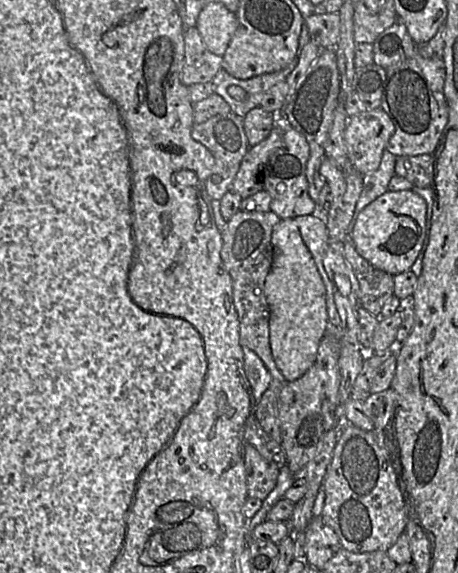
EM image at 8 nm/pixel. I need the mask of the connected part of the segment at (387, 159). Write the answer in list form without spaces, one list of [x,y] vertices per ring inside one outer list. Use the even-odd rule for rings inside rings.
[[[385,150],[379,167],[364,175],[363,190],[356,203],[354,220],[369,203],[389,190],[388,184],[395,175],[395,164],[397,159],[397,156]]]

